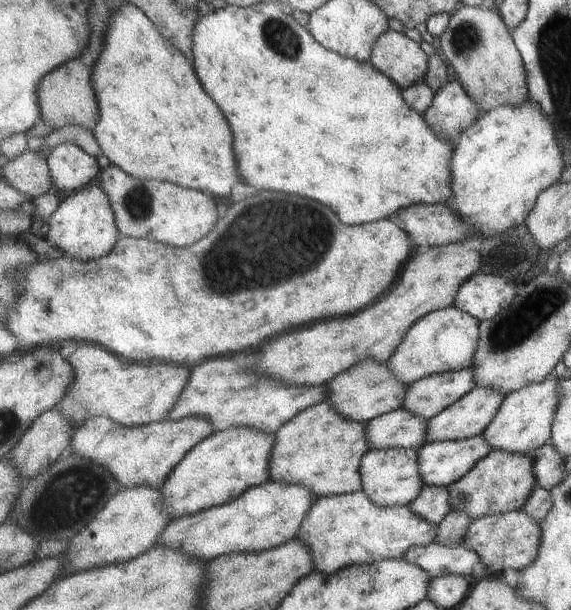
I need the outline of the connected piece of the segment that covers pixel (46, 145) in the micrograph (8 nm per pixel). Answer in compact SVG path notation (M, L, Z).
M68 125L62 128L57 128L51 134L47 135L43 139L42 150L46 154L63 143L76 143L89 152L89 155L93 157L99 157L104 155L104 149L99 145L97 138L95 137L94 130L85 127L84 125Z

